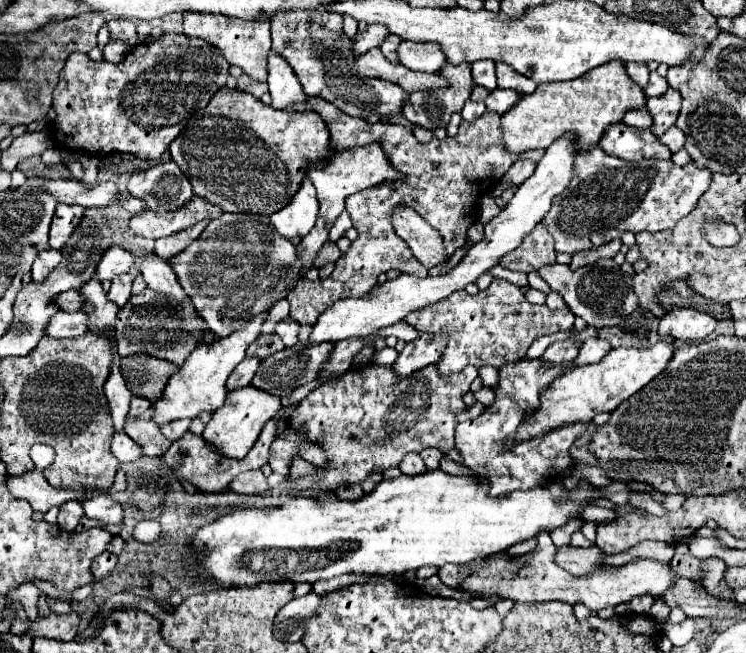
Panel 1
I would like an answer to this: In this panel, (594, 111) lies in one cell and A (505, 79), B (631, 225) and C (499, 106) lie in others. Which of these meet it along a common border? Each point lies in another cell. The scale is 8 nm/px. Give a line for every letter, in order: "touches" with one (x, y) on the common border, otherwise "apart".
A: touches (531, 93)
B: touches (587, 151)
C: touches (512, 107)

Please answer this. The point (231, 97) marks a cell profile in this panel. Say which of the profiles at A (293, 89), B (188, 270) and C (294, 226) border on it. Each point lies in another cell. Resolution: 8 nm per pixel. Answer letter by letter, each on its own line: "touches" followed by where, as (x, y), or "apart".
A: touches (277, 108)
B: touches (247, 212)
C: touches (291, 200)

